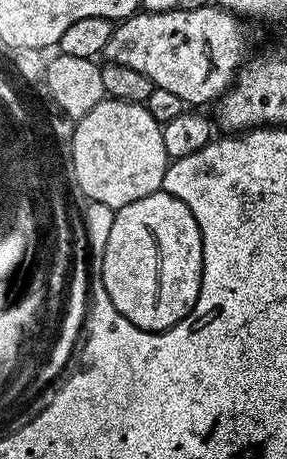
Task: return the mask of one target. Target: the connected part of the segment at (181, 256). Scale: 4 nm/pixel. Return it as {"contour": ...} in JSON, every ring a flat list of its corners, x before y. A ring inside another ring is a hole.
{"contour":[[162,190,139,198,123,209,131,215,143,216,150,228,154,229,165,253,165,279,162,280,162,295,154,307,151,304,147,307,143,307,143,304,125,306,120,312,139,329,146,332,164,332,165,329,171,329,177,322,184,320,200,297,203,281,203,239,200,227,197,226,197,220,185,202]]}

